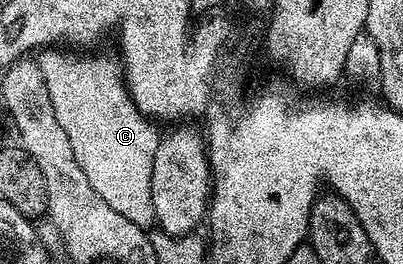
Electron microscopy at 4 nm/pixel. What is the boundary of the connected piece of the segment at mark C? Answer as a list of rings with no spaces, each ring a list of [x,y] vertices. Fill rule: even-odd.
[[[47,48],[40,54],[43,55],[38,55],[37,61],[41,76],[45,76],[45,88],[49,88],[57,124],[65,128],[73,156],[88,177],[90,187],[127,220],[150,227],[155,219],[151,171],[161,130],[133,104],[120,63],[114,57],[78,58],[66,54],[63,48]]]

